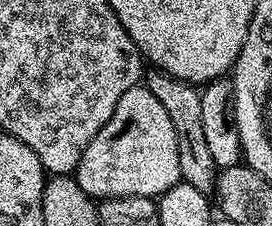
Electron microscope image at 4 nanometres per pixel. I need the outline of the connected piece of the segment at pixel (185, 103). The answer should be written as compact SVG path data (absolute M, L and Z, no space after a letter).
M158 69L146 72L145 86L149 93L153 93L153 97L157 97L157 101L161 101L169 121L173 121L173 133L177 133L177 165L180 180L205 193L214 192L217 168L206 145L205 132L201 125L200 88Z

